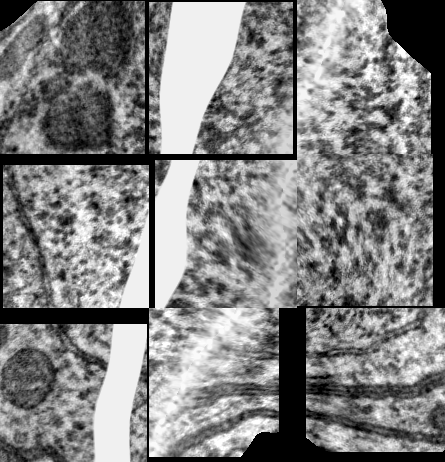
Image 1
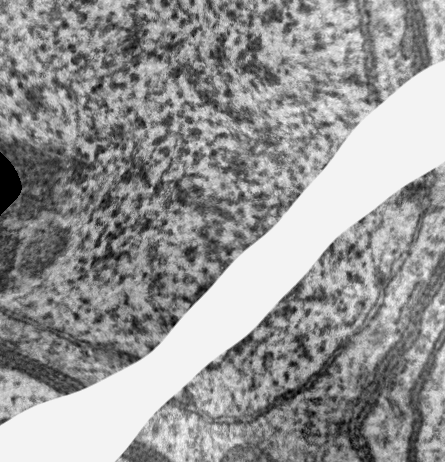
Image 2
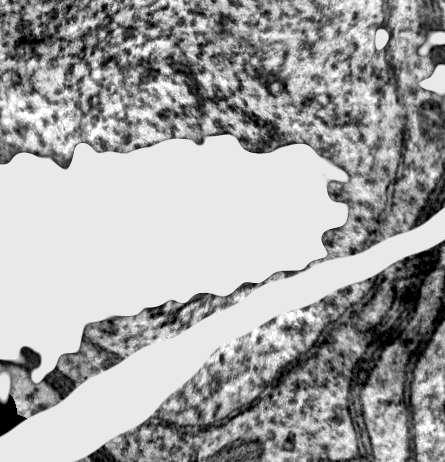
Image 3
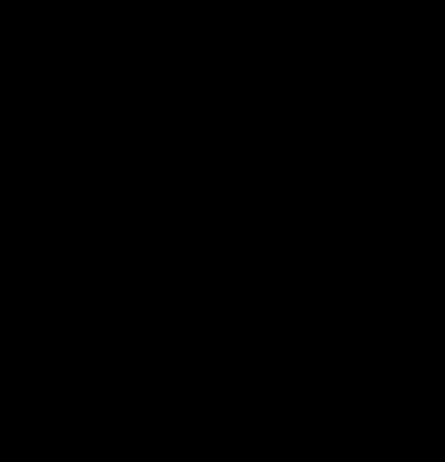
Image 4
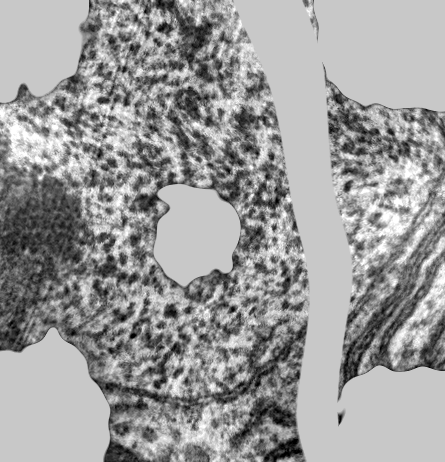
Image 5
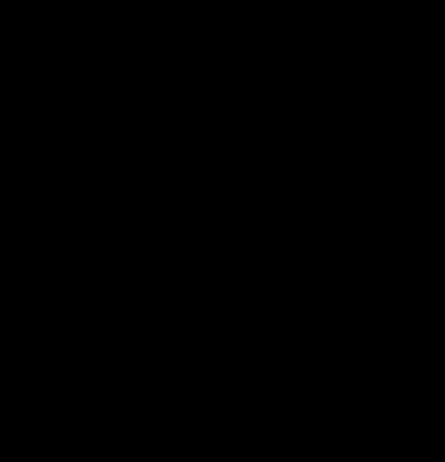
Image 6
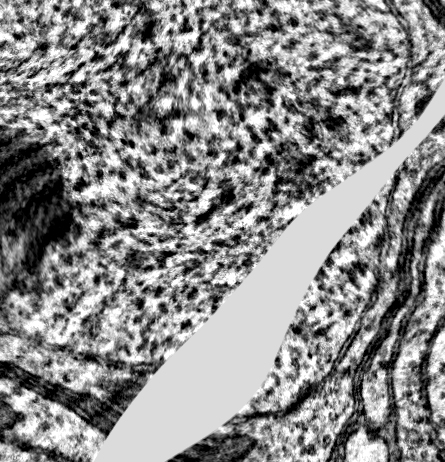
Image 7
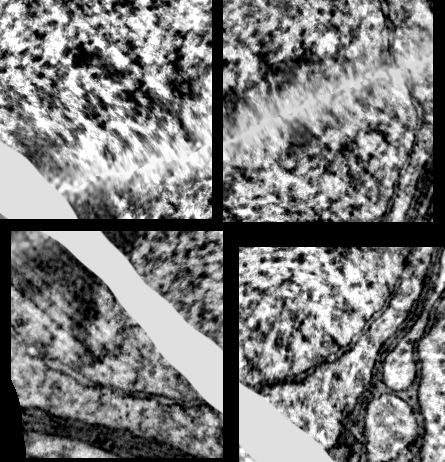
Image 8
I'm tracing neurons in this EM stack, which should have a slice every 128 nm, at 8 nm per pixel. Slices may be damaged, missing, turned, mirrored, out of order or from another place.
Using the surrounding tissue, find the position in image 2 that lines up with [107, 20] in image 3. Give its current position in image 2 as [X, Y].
[108, 27]

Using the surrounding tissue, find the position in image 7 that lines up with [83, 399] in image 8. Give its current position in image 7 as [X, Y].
[44, 359]

